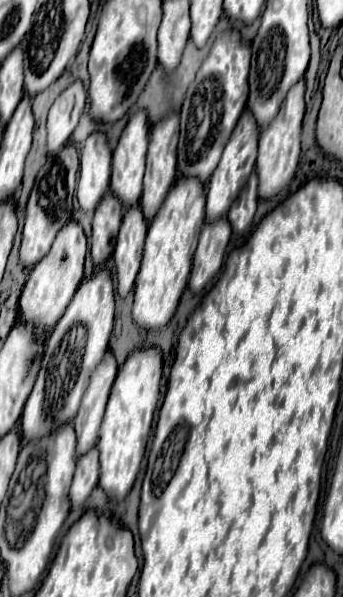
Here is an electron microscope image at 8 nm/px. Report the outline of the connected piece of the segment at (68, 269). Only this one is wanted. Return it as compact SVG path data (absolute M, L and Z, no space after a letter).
M69 220L69 224L65 224L65 228L61 228L61 232L57 234L51 246L51 252L31 270L29 280L19 298L19 316L21 320L29 320L29 324L37 328L39 340L45 340L49 332L53 332L53 328L57 326L57 320L61 320L61 316L65 314L65 308L69 306L69 300L79 288L83 280L85 254L87 254L87 236L75 220Z

